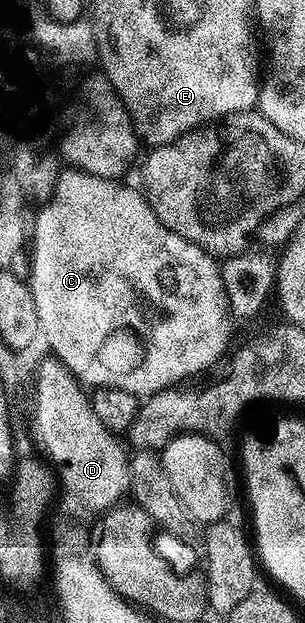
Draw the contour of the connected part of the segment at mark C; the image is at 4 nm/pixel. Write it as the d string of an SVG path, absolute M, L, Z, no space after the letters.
M73 167L63 168L58 174L58 182L54 188L54 194L45 202L46 205L37 210L36 229L32 238L34 249L30 253L28 266L28 284L32 291L32 299L36 299L36 315L40 319L42 328L41 336L46 337L50 349L57 360L72 371L72 375L78 378L86 387L120 387L123 391L132 391L140 399L153 396L162 389L177 386L184 377L190 377L193 373L200 373L204 369L210 369L226 353L230 345L230 323L232 316L228 297L225 294L224 279L221 278L220 265L209 253L205 253L196 243L188 243L184 235L176 235L152 211L145 196L128 186L122 185L121 180L108 177L88 175L83 169Z

